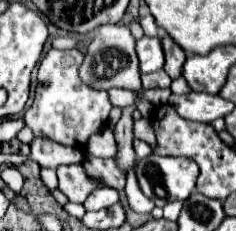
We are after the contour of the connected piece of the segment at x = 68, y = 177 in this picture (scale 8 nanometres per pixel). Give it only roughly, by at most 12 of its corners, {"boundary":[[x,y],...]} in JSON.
{"boundary":[[82,164],[58,166],[60,190],[73,203],[90,196]]}

